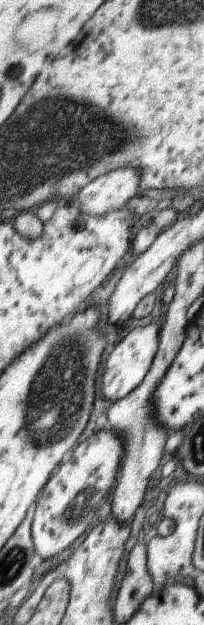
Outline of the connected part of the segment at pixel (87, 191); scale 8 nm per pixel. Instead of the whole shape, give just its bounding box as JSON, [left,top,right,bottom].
[71,165,143,216]

